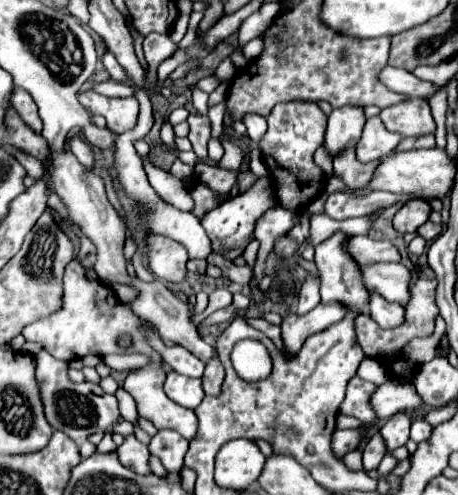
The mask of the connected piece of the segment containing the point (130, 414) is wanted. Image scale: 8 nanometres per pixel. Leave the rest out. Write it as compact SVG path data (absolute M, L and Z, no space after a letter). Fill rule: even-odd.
M119 388L119 390L115 392L115 398L117 398L117 402L119 402L119 412L121 412L121 416L123 416L125 420L129 420L129 422L135 422L135 420L137 420L137 408L135 408L133 396L131 396L125 388Z

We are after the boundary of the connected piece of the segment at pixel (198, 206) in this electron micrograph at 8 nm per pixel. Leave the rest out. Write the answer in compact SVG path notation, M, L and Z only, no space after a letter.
M197 184L193 190L191 190L191 196L193 196L193 200L195 200L195 210L193 210L193 214L195 216L203 216L207 210L211 210L211 208L215 208L217 206L217 192L213 192L213 190L209 190L207 186L203 186L203 184Z

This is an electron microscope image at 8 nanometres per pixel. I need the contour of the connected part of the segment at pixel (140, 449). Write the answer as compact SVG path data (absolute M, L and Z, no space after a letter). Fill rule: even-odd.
M135 434L125 436L123 444L117 448L119 460L123 466L139 472L139 474L147 474L149 470L149 450L145 444L141 444Z

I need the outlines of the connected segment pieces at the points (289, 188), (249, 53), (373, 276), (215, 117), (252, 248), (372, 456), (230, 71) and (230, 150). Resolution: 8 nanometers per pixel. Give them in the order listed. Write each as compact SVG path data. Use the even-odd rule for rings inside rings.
M281 102L271 110L267 120L269 120L269 130L259 142L263 162L271 174L279 206L297 214L313 198L317 198L327 184L325 174L313 162L313 152L325 140L327 116L313 102Z
M257 37L249 41L242 49L242 53L248 60L255 60L264 47L262 37Z
M373 264L361 266L369 292L379 292L385 300L407 306L411 300L411 278L413 272L403 264Z
M225 100L219 102L217 106L209 108L209 118L213 122L213 132L211 132L213 138L219 138L219 134L223 132L223 114L225 114L223 110L225 110Z
M253 239L245 248L242 256L246 260L246 263L253 267L257 260L257 255L260 247L260 242L257 239Z
M375 432L375 434L367 440L367 444L365 444L365 448L363 448L363 468L365 468L365 470L377 468L385 454L387 454L387 446L385 446L381 434Z
M225 58L225 60L221 60L221 64L217 66L217 72L215 72L215 76L217 76L217 78L221 78L221 80L229 80L231 76L235 76L235 66L233 66L231 58Z
M223 140L223 148L225 148L225 154L223 154L223 158L219 160L219 166L221 166L221 168L225 168L225 170L239 172L241 162L243 162L241 148L239 148L239 146L235 146L235 144L233 144L233 142L229 142L229 140Z

